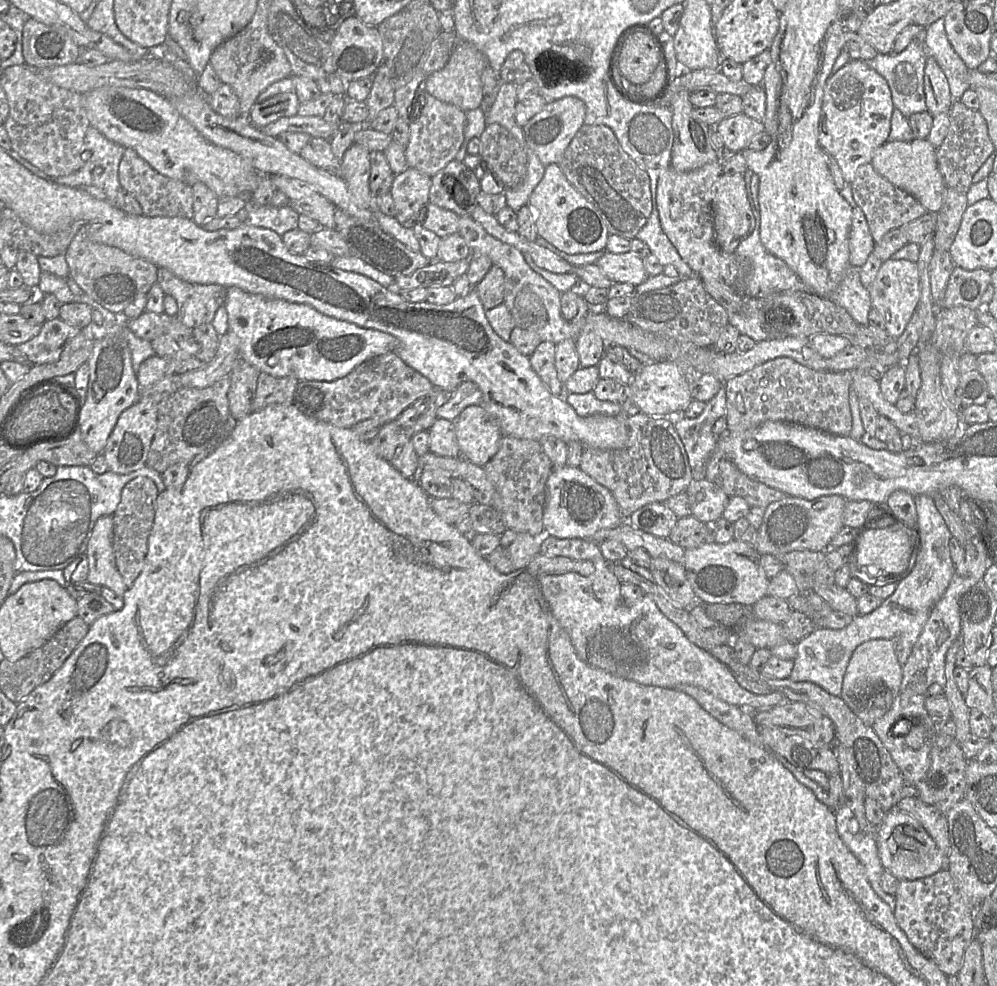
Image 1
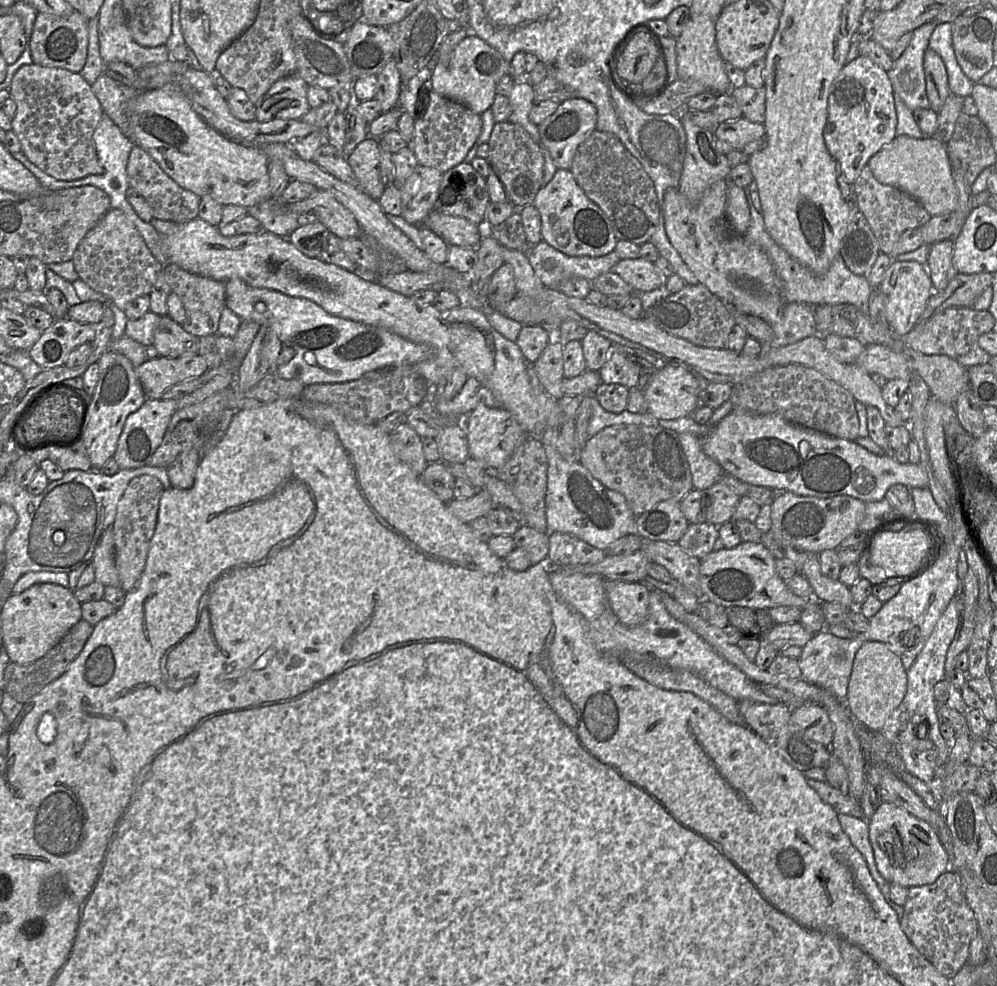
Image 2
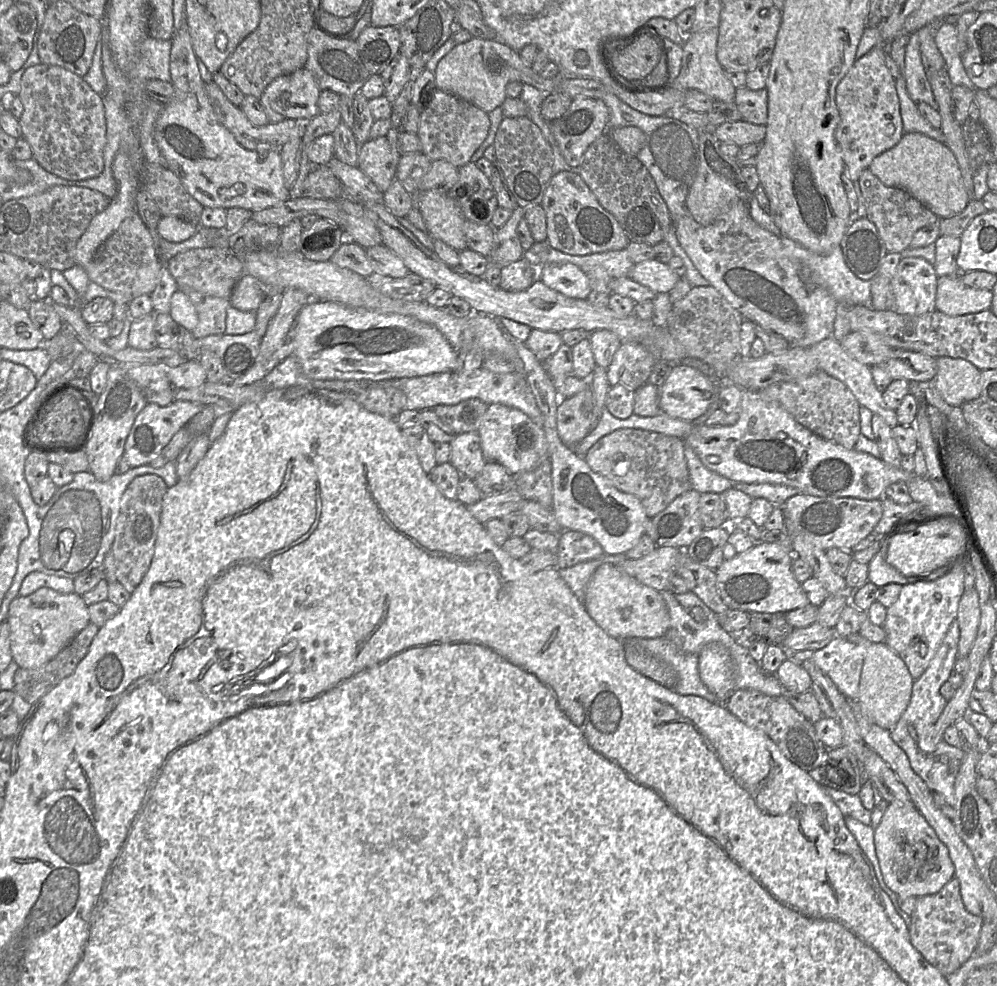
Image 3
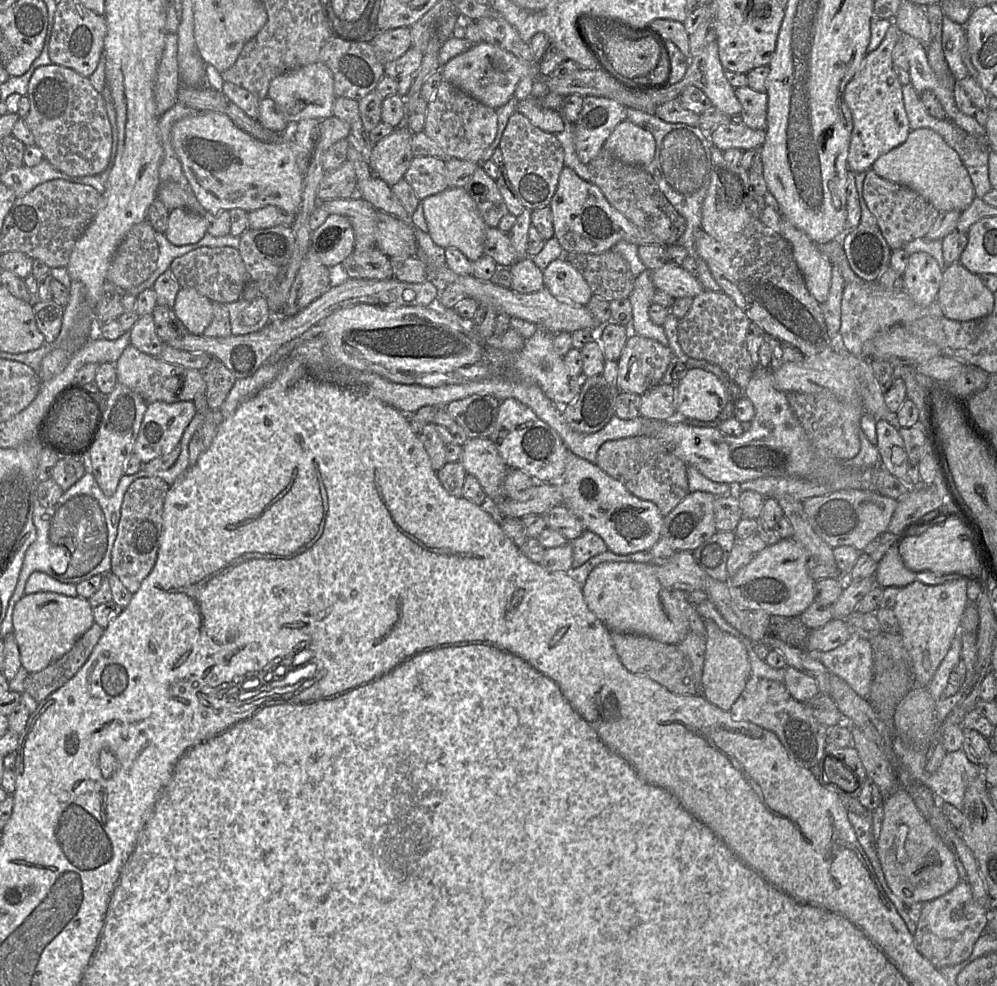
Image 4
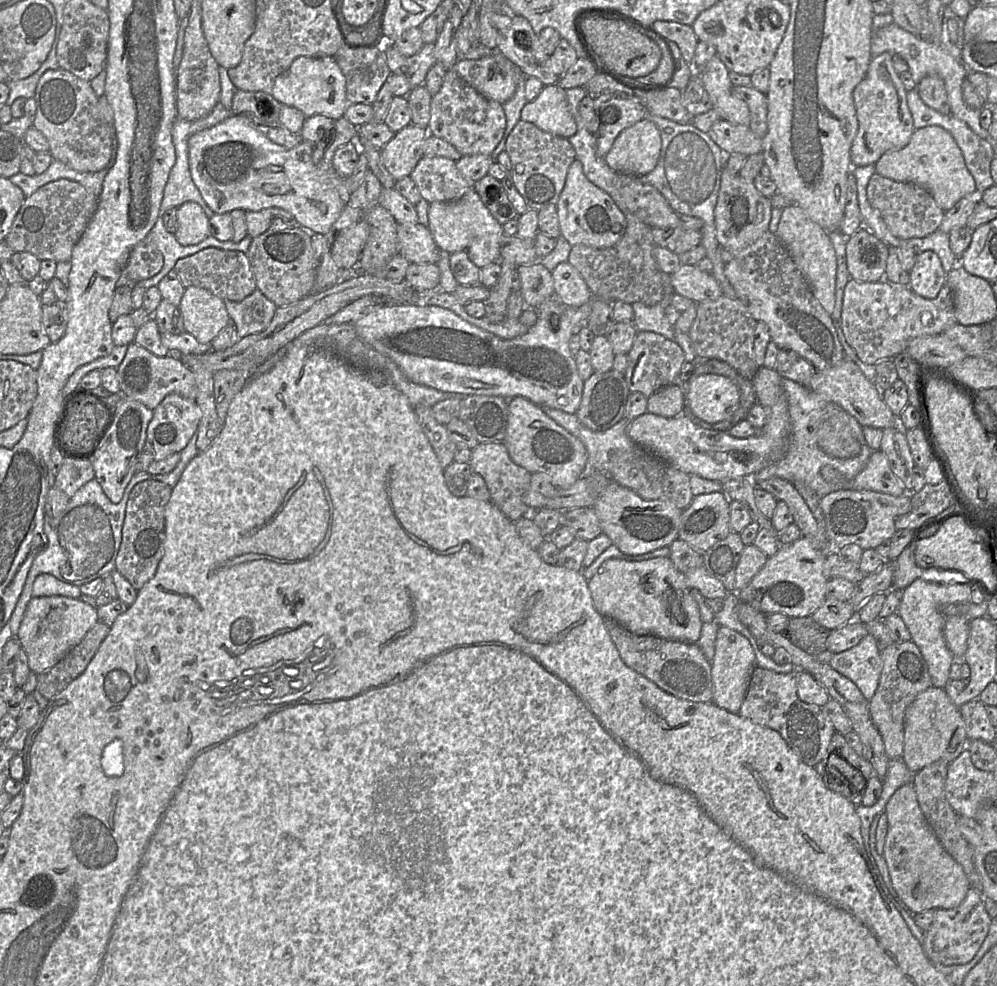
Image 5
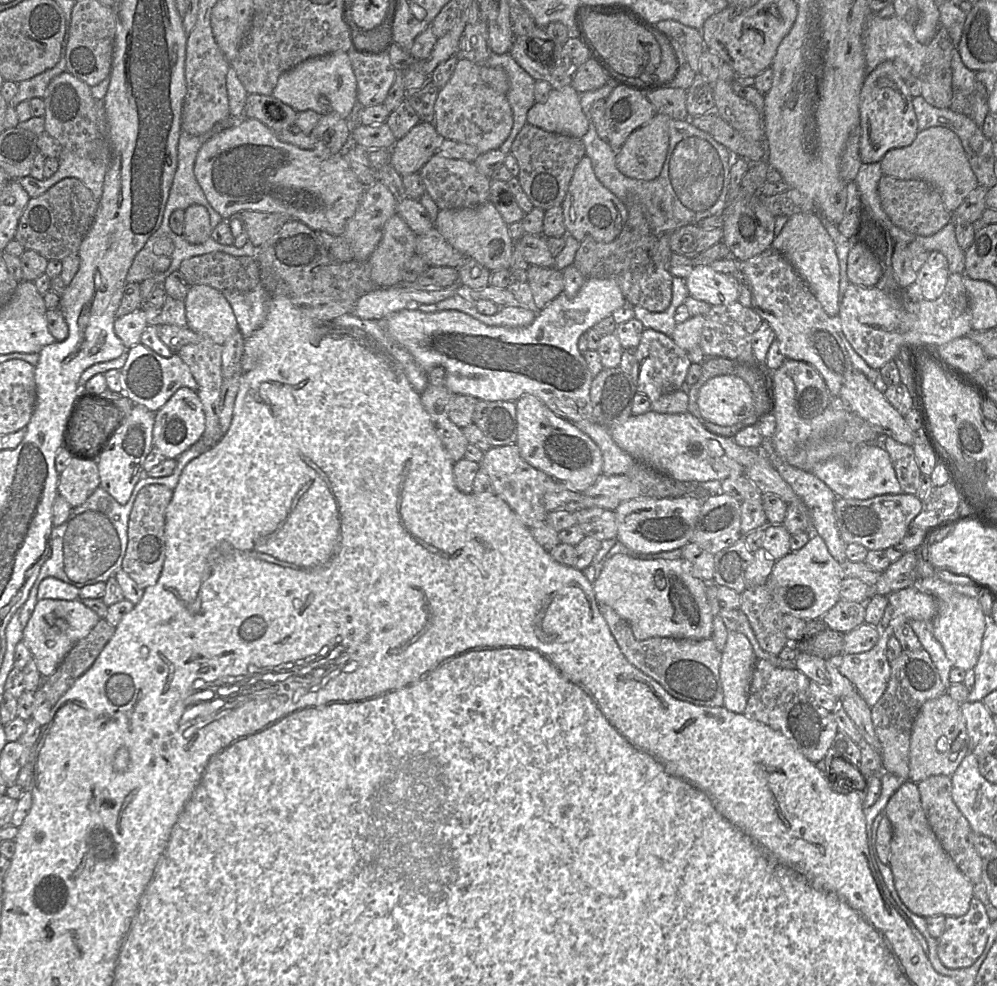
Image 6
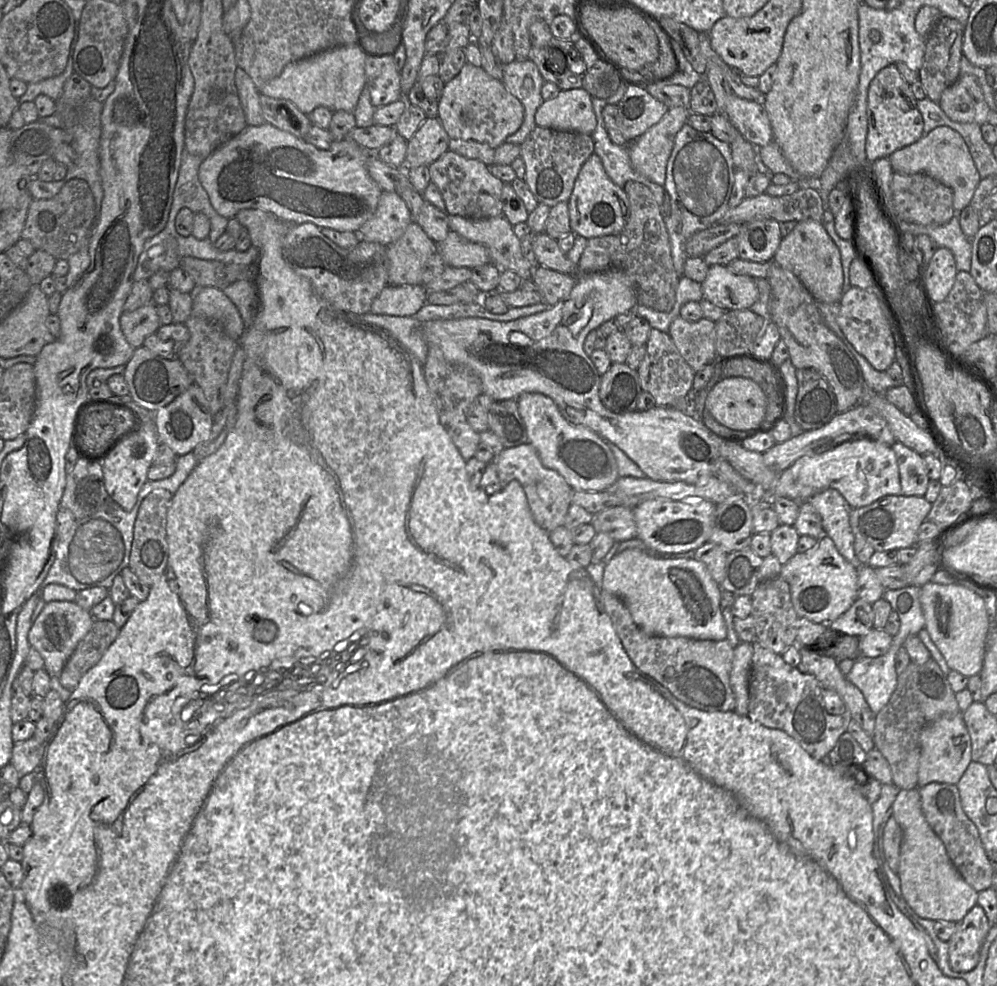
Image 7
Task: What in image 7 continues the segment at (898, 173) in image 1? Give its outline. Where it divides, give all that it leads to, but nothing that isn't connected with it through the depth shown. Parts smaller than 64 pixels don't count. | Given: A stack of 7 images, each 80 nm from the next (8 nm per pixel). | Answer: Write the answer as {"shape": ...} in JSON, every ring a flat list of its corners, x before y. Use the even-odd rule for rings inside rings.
{"shape":[[939,126,923,135,917,142,893,152,888,160,894,173,926,174,953,192,953,207,961,212,969,206,981,177,963,137,947,126]]}

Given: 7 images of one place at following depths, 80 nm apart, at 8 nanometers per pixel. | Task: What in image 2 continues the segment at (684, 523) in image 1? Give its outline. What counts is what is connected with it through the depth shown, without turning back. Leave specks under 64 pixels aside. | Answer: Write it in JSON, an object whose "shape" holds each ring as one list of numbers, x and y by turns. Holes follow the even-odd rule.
{"shape":[[690,523,677,544,690,556,703,559,714,550,719,539,718,526,711,523]]}

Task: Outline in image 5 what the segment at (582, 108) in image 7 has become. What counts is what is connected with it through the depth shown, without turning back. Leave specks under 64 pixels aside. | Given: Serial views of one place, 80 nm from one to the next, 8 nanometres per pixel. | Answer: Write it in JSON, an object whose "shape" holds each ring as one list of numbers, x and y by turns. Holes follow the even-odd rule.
{"shape":[[558,84,544,86,534,100,528,101,521,110,521,119,564,138,573,136,577,131,566,90]]}

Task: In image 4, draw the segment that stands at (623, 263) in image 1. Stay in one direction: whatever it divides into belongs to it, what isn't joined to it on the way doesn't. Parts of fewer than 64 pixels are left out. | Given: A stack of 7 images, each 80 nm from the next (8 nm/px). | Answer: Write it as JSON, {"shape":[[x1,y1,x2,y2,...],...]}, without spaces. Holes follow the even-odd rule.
{"shape":[[666,263,661,268,652,270,651,281,657,290,675,299,693,299,705,290,693,273,675,263]]}

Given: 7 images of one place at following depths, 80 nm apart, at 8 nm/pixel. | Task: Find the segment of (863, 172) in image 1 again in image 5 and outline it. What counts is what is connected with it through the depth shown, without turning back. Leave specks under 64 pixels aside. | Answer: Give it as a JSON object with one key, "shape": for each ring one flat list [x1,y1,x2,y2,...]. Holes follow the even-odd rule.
{"shape":[[877,172,871,176,867,185,867,198,890,232,900,239,923,238,934,233,945,213,926,189,913,183,891,180]]}

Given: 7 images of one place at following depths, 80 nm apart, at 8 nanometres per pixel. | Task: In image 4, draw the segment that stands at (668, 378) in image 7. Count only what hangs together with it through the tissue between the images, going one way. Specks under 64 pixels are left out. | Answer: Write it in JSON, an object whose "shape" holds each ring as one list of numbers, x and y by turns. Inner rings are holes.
{"shape":[[631,334,621,352,618,363,616,386,620,391,642,395,651,387,658,385,669,366,675,362,672,351,668,346,649,338]]}

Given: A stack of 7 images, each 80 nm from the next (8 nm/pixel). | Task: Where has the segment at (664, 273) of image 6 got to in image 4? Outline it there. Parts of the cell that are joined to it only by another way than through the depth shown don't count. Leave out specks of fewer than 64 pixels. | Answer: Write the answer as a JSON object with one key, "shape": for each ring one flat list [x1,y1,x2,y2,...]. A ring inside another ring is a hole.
{"shape":[[616,252,575,253,565,255,584,277,593,295,610,302,628,299,634,289,635,276,627,262]]}

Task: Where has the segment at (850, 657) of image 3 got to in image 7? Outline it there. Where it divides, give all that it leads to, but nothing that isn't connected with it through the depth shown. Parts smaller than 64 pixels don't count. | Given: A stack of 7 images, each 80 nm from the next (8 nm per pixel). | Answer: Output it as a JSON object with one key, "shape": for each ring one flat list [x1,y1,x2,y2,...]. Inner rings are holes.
{"shape":[[907,635,901,641,892,640,888,652,878,657,861,655,854,660,851,671,846,675,847,681,855,685,874,714,877,714,889,701,897,685,895,658,903,647]]}

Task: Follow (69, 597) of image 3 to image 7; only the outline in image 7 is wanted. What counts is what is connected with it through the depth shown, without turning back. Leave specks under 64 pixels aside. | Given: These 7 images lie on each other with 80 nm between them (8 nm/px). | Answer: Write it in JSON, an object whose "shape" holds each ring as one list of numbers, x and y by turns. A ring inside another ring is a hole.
{"shape":[[51,601,44,604,28,632,28,641,43,658,44,670,50,677,59,677,65,663,91,629,94,620,90,612,74,601]]}

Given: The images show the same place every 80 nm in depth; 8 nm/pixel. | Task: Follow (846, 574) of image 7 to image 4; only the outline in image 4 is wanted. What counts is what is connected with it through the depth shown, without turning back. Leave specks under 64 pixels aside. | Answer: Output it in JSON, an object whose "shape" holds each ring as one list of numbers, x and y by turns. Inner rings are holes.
{"shape":[[793,538,767,545,754,555,749,564,730,577,730,595,740,608,770,615,800,616,816,600,816,581,808,567,811,558,810,553]]}

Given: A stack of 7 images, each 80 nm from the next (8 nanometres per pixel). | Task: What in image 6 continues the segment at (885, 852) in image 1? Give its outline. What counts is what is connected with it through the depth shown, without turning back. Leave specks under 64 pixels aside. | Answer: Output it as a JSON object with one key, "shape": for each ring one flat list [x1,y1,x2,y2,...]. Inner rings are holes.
{"shape":[[910,780,905,781,888,801,885,813,893,827,889,866,901,901,912,912,925,918,936,915,959,917,966,914,974,897,974,884,959,870,932,831,921,805,917,784]]}

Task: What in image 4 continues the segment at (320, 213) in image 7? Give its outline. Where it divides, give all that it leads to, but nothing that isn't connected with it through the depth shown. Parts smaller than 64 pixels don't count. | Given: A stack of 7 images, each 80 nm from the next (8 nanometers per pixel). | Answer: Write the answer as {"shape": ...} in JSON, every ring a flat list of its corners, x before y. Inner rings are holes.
{"shape":[[204,111,176,121,172,126,171,139,195,197,208,212,217,214,234,208,251,212,265,206,277,206,294,216,298,213,302,203,303,180,291,137,265,142,239,128,228,115]]}

